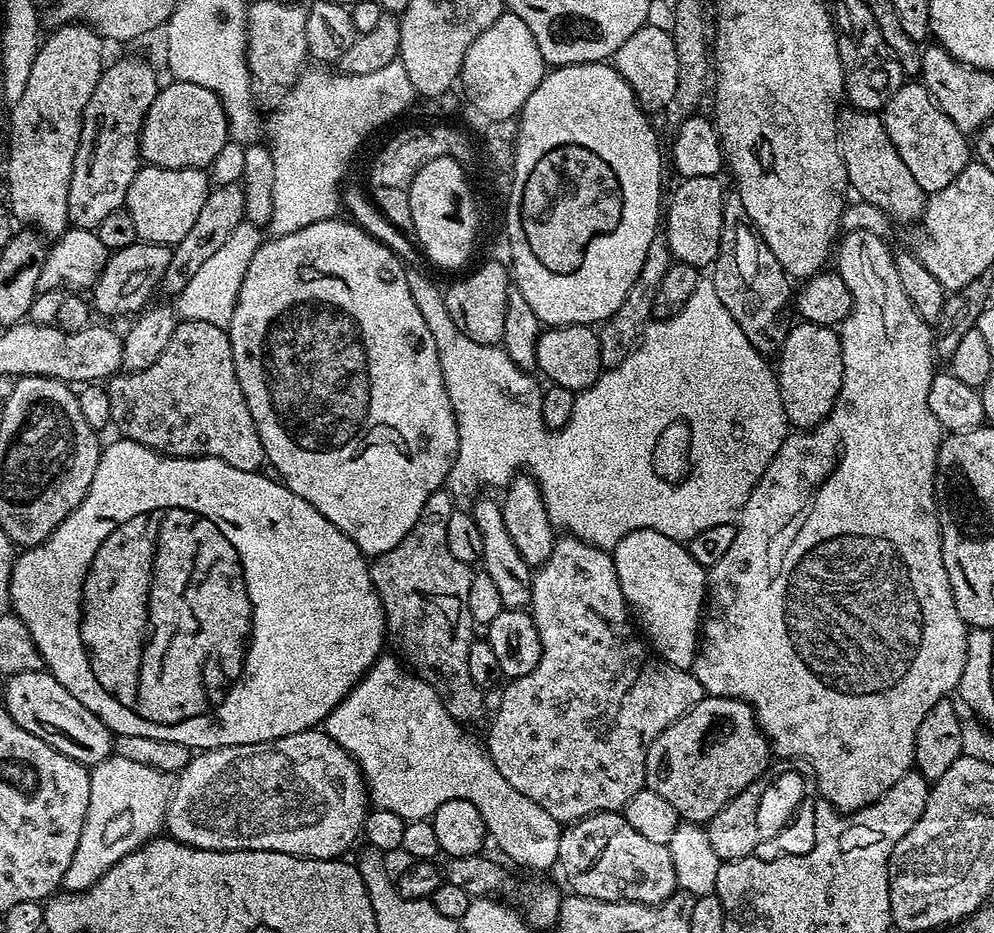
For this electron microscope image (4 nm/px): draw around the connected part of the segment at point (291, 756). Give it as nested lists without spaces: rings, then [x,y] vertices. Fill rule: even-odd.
[[[309,730],[283,736],[270,742],[257,744],[239,744],[238,746],[222,746],[200,750],[189,759],[188,765],[178,773],[174,780],[172,797],[168,803],[168,812],[164,816],[164,828],[173,840],[182,842],[191,848],[202,850],[222,850],[223,852],[245,852],[246,850],[262,850],[263,852],[277,852],[291,856],[306,856],[309,860],[335,860],[345,855],[344,851],[355,840],[362,836],[364,817],[370,811],[370,797],[364,782],[364,774],[355,758],[346,751],[334,738],[330,738],[323,730]]]

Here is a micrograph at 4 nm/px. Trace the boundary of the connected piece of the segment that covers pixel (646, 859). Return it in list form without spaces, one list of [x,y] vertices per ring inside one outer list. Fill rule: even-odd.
[[[599,812],[567,825],[560,833],[558,854],[559,871],[564,871],[572,887],[569,889],[578,896],[606,902],[625,900],[631,904],[662,904],[678,892],[674,858],[671,857],[669,845],[650,842],[643,834],[638,834],[638,830],[634,830],[634,826],[630,826],[630,822],[626,822],[620,812]]]

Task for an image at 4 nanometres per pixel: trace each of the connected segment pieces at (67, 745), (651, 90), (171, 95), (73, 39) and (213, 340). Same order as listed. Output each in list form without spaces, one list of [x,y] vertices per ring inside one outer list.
[[[41,670],[38,672],[23,672],[7,677],[3,681],[4,700],[2,707],[8,711],[10,718],[18,722],[34,738],[42,738],[54,750],[66,754],[66,758],[74,758],[74,762],[91,766],[108,759],[114,752],[114,733],[98,719],[58,678],[54,678],[51,672]]]
[[[649,24],[634,30],[634,34],[630,34],[630,38],[622,42],[622,46],[618,46],[614,67],[636,95],[640,107],[649,114],[659,113],[666,102],[670,102],[674,86],[678,82],[678,54],[674,54],[674,38],[671,32],[658,30]]]
[[[177,79],[171,83],[157,91],[154,102],[150,102],[150,110],[146,110],[140,130],[141,161],[170,170],[207,169],[230,140],[226,110],[218,94],[206,90],[206,86]]]
[[[73,22],[53,27],[51,31],[52,33],[50,33],[49,36],[47,33],[47,35],[43,37],[38,54],[34,58],[34,66],[30,66],[30,78],[26,82],[26,90],[22,90],[22,98],[18,98],[18,102],[11,105],[9,112],[12,113],[8,116],[8,197],[6,197],[6,203],[8,208],[12,211],[13,217],[15,217],[21,225],[39,232],[41,237],[44,238],[60,236],[70,227],[68,223],[70,178],[74,174],[74,154],[78,150],[78,142],[82,134],[82,118],[86,110],[86,102],[90,102],[90,94],[94,94],[94,86],[98,86],[100,73],[103,72],[106,67],[106,60],[100,57],[104,52],[106,44],[95,28],[83,22]]]
[[[180,320],[174,334],[170,334],[170,342],[166,342],[166,350],[158,354],[158,358],[150,366],[135,370],[124,370],[107,381],[108,397],[110,398],[110,414],[112,424],[117,428],[119,435],[126,440],[133,440],[146,446],[152,452],[159,452],[161,456],[219,456],[221,460],[234,466],[238,470],[260,472],[265,467],[264,447],[262,438],[258,434],[258,426],[250,414],[250,406],[246,406],[246,394],[242,394],[242,386],[238,382],[238,374],[234,366],[234,350],[230,346],[227,331],[218,326],[210,326],[210,322],[194,322]]]

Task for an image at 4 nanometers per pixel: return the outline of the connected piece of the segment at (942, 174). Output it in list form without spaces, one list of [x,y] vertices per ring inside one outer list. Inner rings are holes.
[[[905,82],[890,98],[888,105],[882,110],[882,119],[886,126],[886,134],[890,134],[890,142],[894,142],[894,150],[902,154],[902,162],[906,162],[906,170],[914,177],[914,182],[922,186],[925,194],[940,192],[970,162],[970,140],[965,132],[958,130],[946,114],[932,101],[932,96],[920,82]]]

